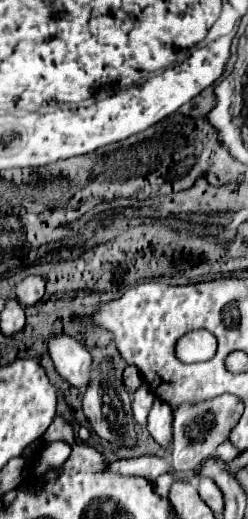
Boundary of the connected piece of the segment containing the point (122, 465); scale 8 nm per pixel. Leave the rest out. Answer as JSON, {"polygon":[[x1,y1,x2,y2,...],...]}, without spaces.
{"polygon":[[143,455,130,459,117,460,108,465,108,469,122,475,137,475,154,482,160,475,173,472,165,465,163,458]]}

